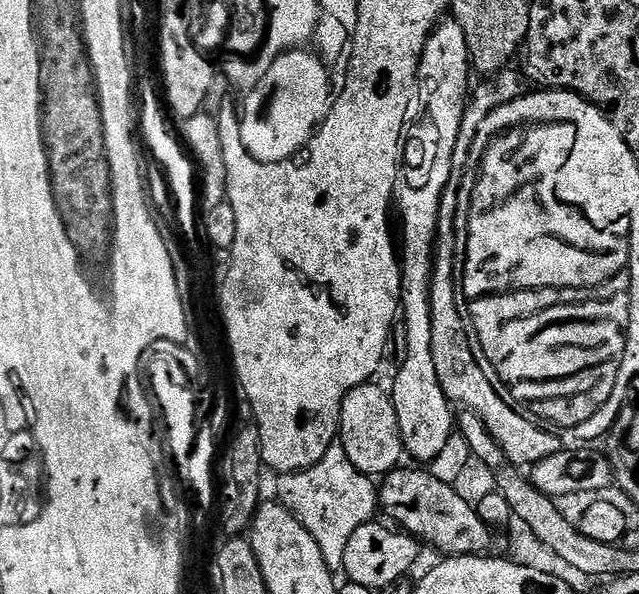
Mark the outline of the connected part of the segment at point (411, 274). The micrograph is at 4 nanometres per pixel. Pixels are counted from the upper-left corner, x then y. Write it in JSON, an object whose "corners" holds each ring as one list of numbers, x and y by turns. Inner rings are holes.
{"corners":[[444,20,437,25,436,29,432,31,432,35,428,38,426,48,420,57,420,77,418,79,418,110,420,106,420,115,415,118,410,126,410,133,407,135,406,141,402,146,402,162,403,170,402,177,396,187,394,195,395,205,398,207,398,222,404,225,404,246,402,242,402,257,400,258,400,305,402,307,402,323,406,328,407,351,406,360,395,371,396,379,390,385,390,393,392,396,392,403,398,412,398,428,400,435,404,441,405,455,410,459,417,458,417,463,430,464,438,456,438,452,442,452,442,448,446,448,446,444,451,440,454,433,454,414,452,418,453,407,450,405,448,397,444,394,444,389,440,387,438,380,438,372,434,368,434,348,432,347,432,268,434,259,436,257,436,229,438,228,438,220,440,219,440,205,442,204,442,196,446,184,452,175,452,165,454,164,454,144,458,144,458,128,462,128,462,116,464,115,464,107,470,97,470,85,468,86,468,74,470,75,470,59,468,56,468,49,466,48,466,36,462,32,462,28,455,20]]}

